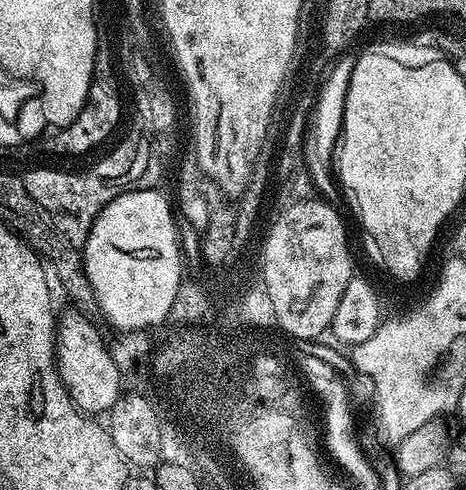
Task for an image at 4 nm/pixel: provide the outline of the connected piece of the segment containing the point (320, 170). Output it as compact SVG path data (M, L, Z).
M351 52L343 53L336 58L327 71L314 105L312 131L307 133L303 144L304 161L317 192L327 201L337 201L340 193L334 173L334 159L339 143L340 133L344 127L346 96L349 92L350 76L356 67L357 55Z

